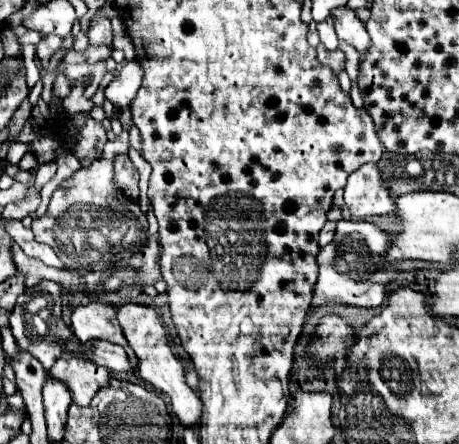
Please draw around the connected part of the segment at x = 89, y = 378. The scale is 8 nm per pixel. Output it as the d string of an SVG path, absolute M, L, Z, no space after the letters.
M61 354L53 364L49 376L65 380L71 398L79 406L87 406L99 388L109 384L109 370L89 362L89 358L73 358L73 354Z

